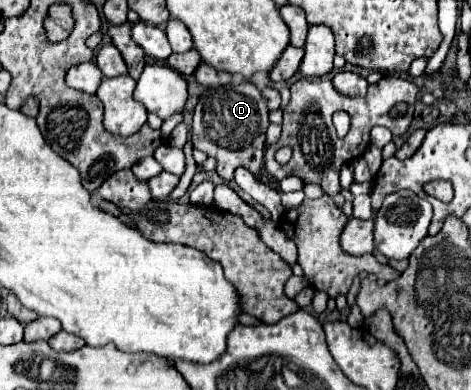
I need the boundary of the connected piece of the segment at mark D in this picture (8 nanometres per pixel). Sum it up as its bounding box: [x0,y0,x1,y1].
[192,82,268,182]

